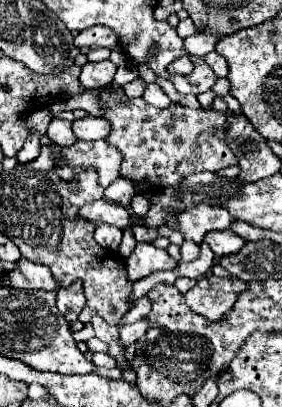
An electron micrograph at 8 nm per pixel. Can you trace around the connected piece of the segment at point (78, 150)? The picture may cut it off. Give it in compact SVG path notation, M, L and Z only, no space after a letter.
M41 137L41 145L51 145L55 149L55 173L63 181L71 181L87 169L95 169L99 173L101 187L109 187L119 177L121 151L117 151L117 147L109 145L107 141L79 141L71 147L59 147L47 137Z

